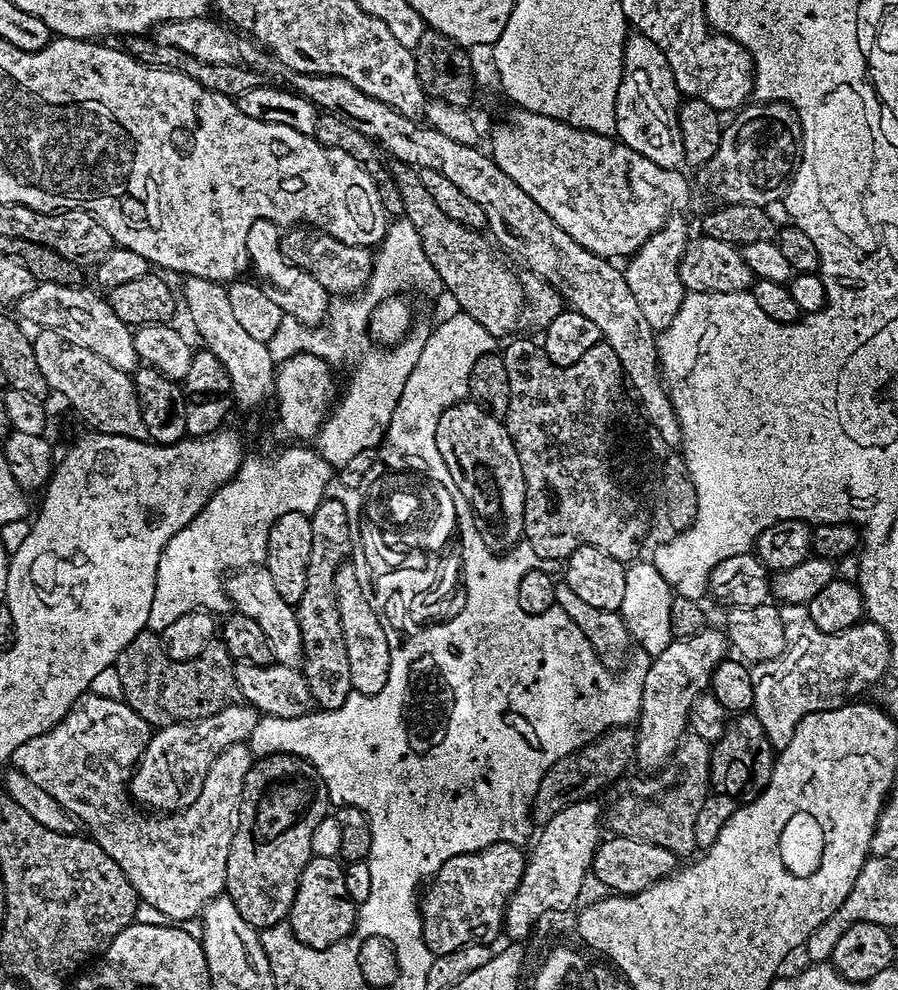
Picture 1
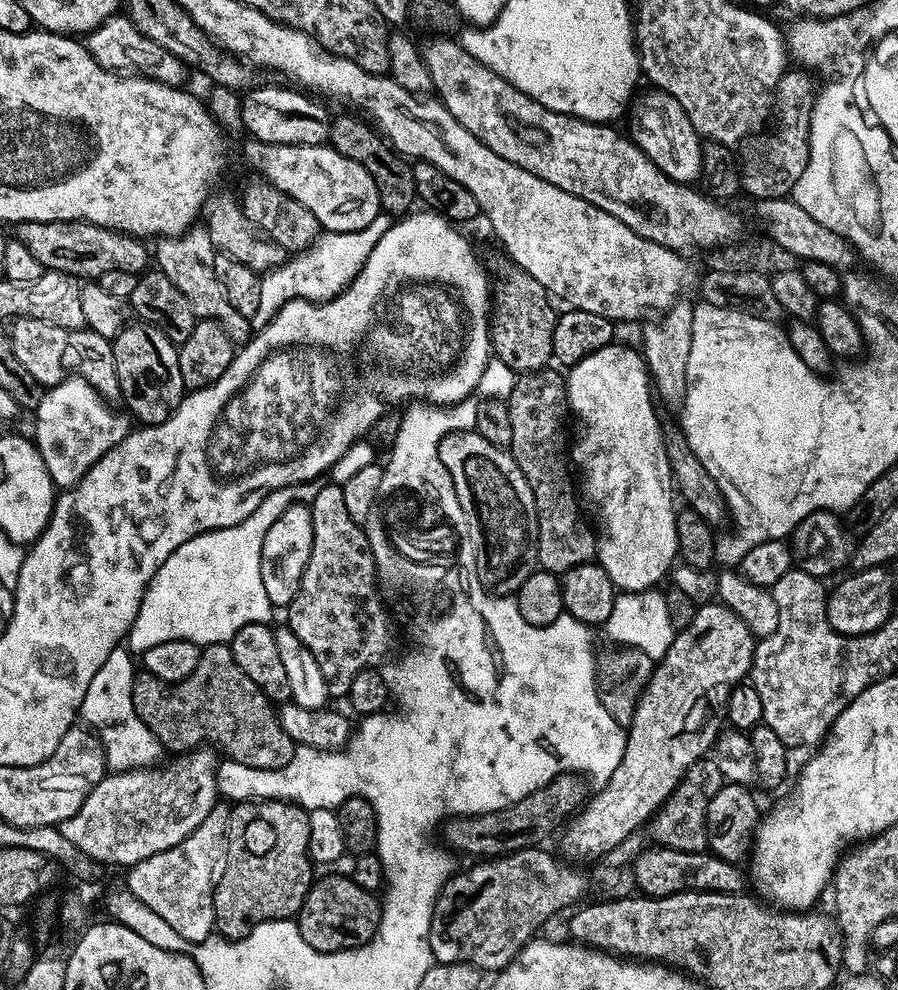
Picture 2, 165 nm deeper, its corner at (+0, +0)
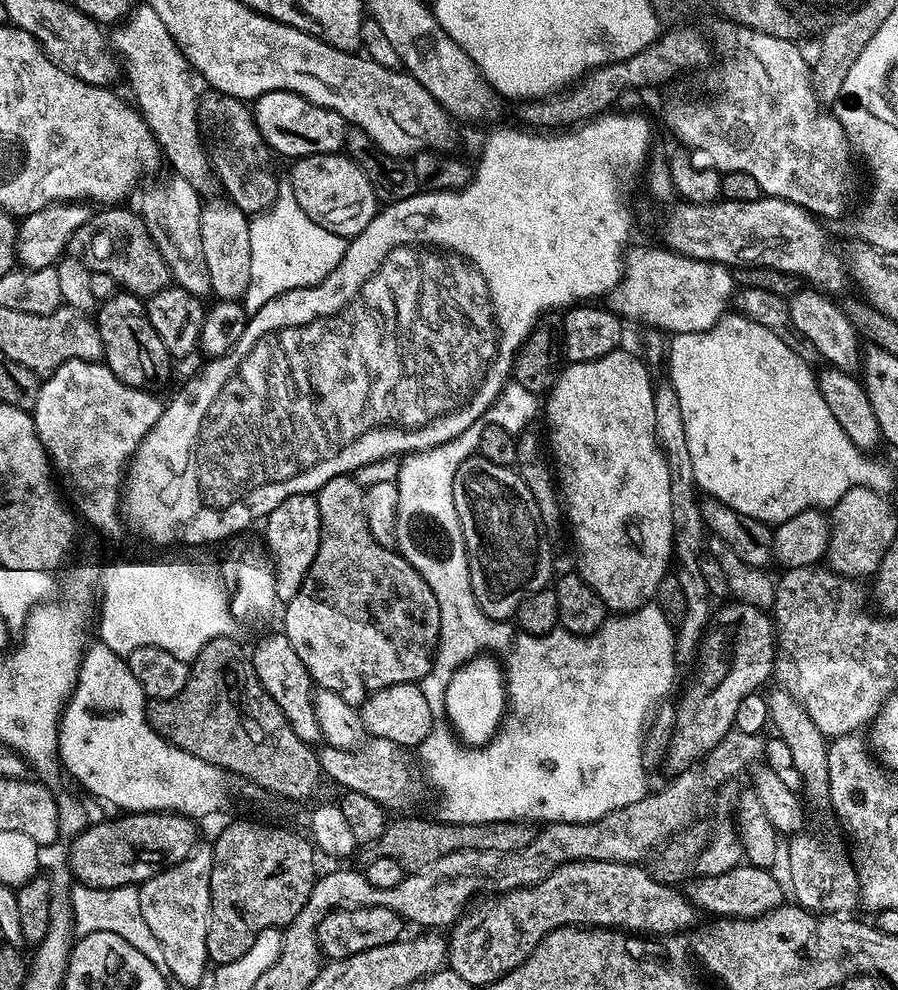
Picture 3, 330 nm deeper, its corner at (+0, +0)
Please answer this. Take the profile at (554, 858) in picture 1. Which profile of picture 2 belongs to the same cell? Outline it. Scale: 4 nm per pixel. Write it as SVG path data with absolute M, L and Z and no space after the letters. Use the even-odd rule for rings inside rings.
M704 602L697 607L693 621L685 629L675 633L673 644L666 650L665 656L658 660L648 685L640 695L632 724L626 728L628 741L624 747L622 762L618 762L618 770L614 770L607 784L597 791L600 793L597 796L595 793L567 821L563 829L564 837L563 832L559 837L559 851L569 861L595 862L614 850L624 838L641 831L655 816L656 811L668 801L672 791L682 782L686 770L690 770L690 766L705 759L713 751L726 724L726 702L730 698L730 690L745 683L746 677L751 673L757 643L757 637L753 636L746 622L742 622L742 618L738 618L738 614L734 614L734 610L730 610L725 604Z

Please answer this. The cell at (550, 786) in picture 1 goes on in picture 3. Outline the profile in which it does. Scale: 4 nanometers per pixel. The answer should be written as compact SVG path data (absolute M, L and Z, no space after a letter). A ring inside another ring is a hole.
M408 816L405 820L393 819L378 838L374 846L375 855L394 858L405 873L411 874L430 866L430 862L438 862L438 858L446 858L446 854L478 850L479 852L517 852L531 842L533 829L527 823L494 822L493 824L465 824L463 822L439 822L431 824L428 820L419 820L416 816Z

